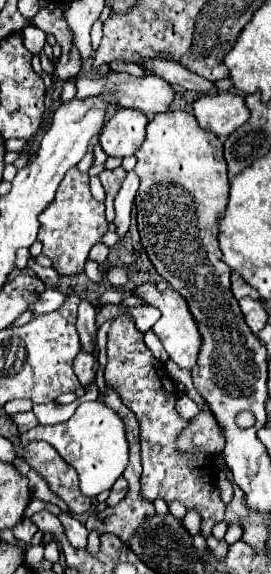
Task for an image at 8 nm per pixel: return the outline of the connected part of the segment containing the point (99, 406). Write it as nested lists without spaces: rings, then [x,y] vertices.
[[[82,402],[68,422],[56,426],[40,424],[20,434],[22,446],[28,446],[34,440],[44,440],[56,448],[56,452],[78,472],[80,490],[90,498],[96,498],[100,492],[110,490],[128,466],[128,438],[124,420],[120,420],[120,416],[102,402]]]

